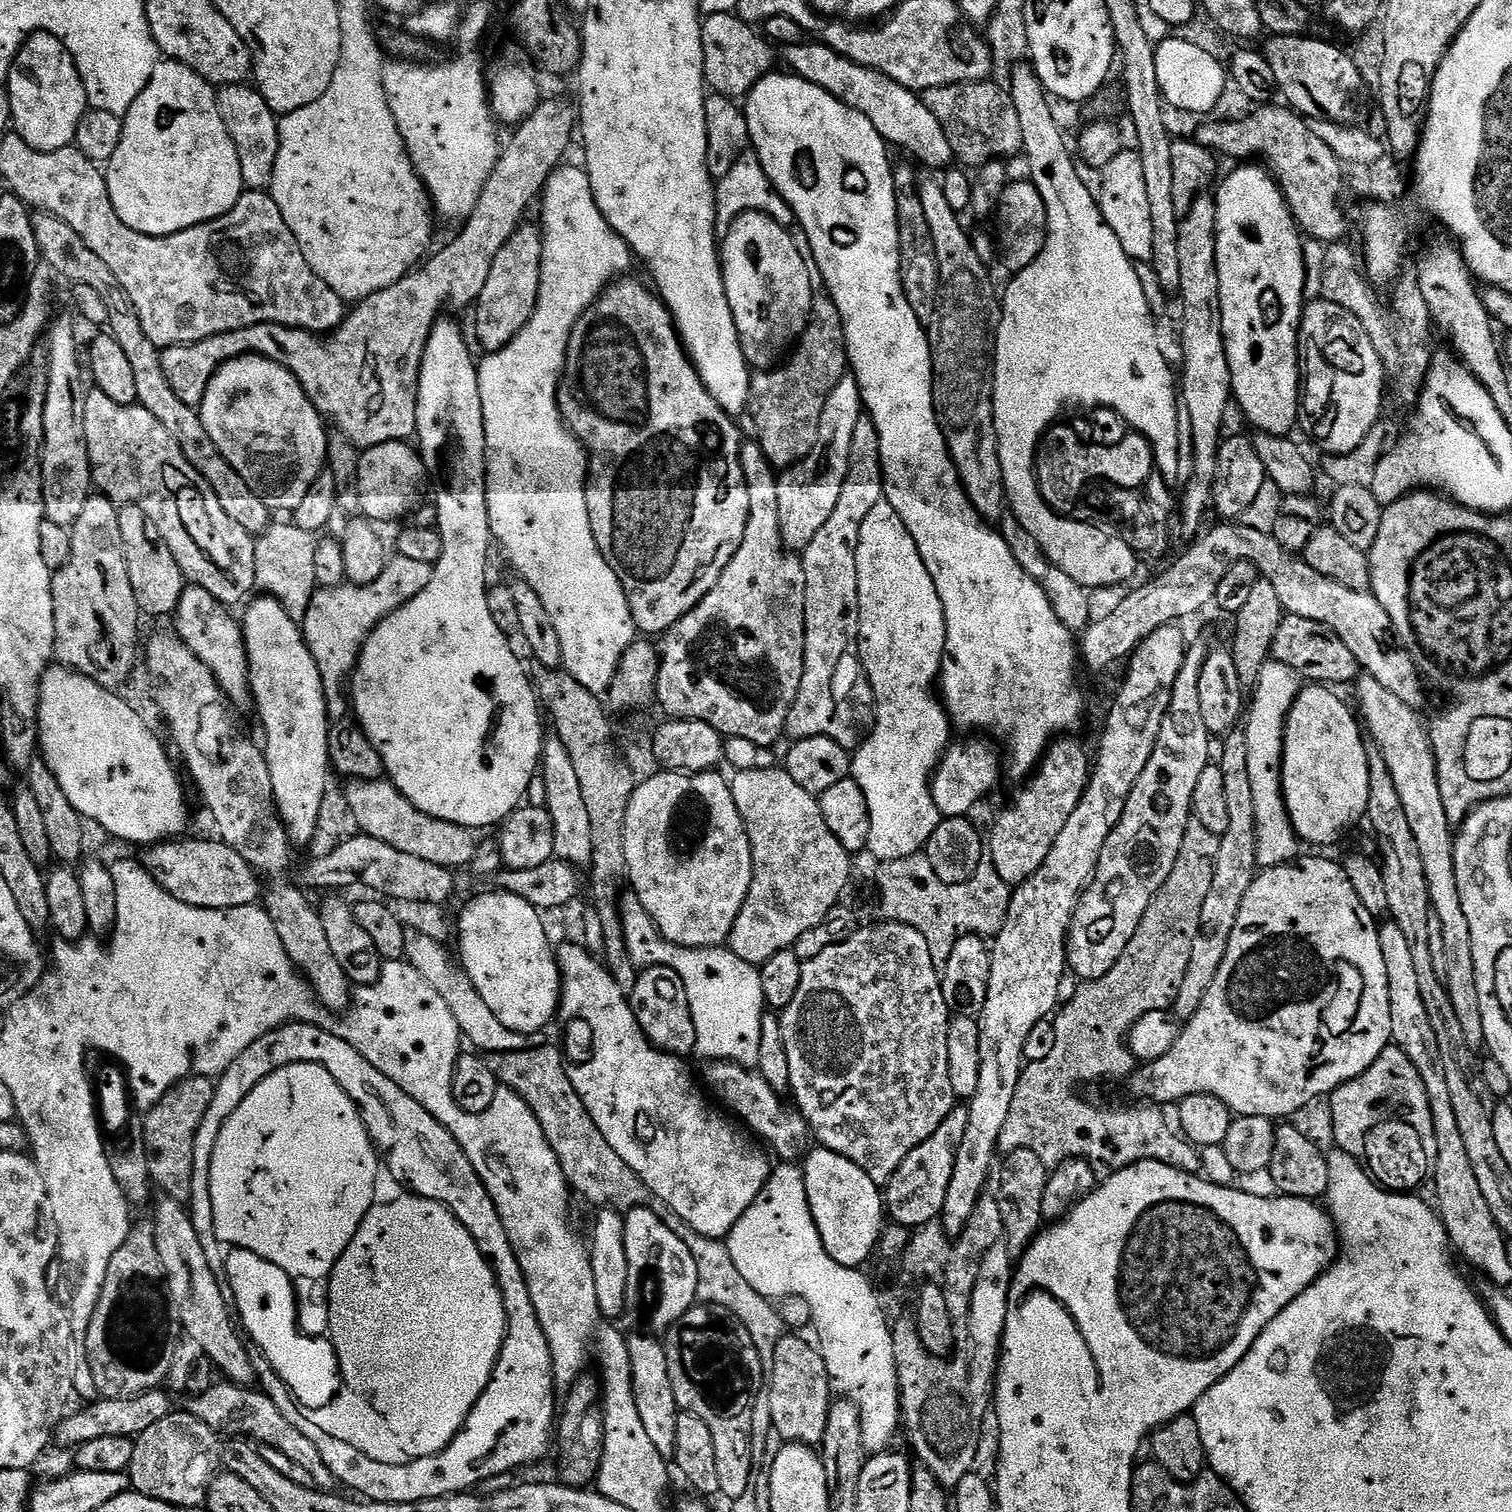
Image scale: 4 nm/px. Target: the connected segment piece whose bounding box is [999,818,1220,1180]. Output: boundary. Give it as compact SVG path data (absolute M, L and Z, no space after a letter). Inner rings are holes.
M1194 818L1189 820L1186 826L1186 834L1182 838L1182 850L1178 850L1178 862L1174 862L1174 870L1170 870L1170 878L1166 878L1164 885L1158 890L1158 894L1152 897L1150 906L1146 910L1146 914L1142 918L1142 922L1138 926L1138 930L1134 934L1132 944L1126 946L1126 950L1122 950L1122 958L1118 958L1118 962L1114 962L1114 966L1108 971L1105 976L1097 980L1085 980L1079 986L1080 989L1072 996L1072 1001L1068 1005L1065 1003L1063 1007L1055 1013L1054 1023L1056 1025L1056 1041L1054 1042L1054 1051L1048 1057L1041 1060L1034 1060L1025 1063L1024 1071L1020 1073L1018 1078L1018 1090L1014 1090L1014 1099L1010 1102L1010 1112L1006 1117L1006 1123L1002 1128L999 1149L1003 1153L1010 1153L1018 1148L1034 1151L1038 1158L1049 1168L1056 1167L1066 1160L1085 1159L1087 1163L1095 1170L1097 1177L1107 1179L1116 1172L1121 1172L1122 1169L1128 1168L1130 1165L1137 1164L1138 1161L1156 1160L1166 1162L1168 1165L1174 1165L1176 1168L1182 1168L1184 1172L1194 1174L1201 1173L1202 1160L1199 1156L1199 1149L1189 1141L1186 1141L1174 1128L1170 1128L1165 1112L1161 1107L1153 1104L1137 1104L1138 1106L1128 1106L1126 1108L1106 1108L1099 1110L1098 1107L1090 1104L1088 1101L1080 1097L1080 1084L1092 1084L1095 1080L1112 1080L1115 1076L1131 1077L1137 1071L1138 1061L1132 1055L1132 1051L1128 1049L1126 1043L1128 1033L1132 1027L1140 1021L1143 1016L1151 1012L1166 1012L1175 1005L1178 998L1178 990L1182 986L1182 978L1186 978L1186 966L1190 962L1190 950L1194 946L1194 938L1200 929L1200 919L1202 918L1202 902L1206 902L1206 894L1210 890L1210 882L1214 882L1214 866L1218 858L1218 846L1220 845L1220 837L1210 834L1210 830L1206 830L1206 826L1202 826L1202 822L1198 822Z

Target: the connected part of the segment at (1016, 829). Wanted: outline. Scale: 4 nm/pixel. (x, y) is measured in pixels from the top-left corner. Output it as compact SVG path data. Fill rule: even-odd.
M1062 736L1049 745L1036 773L1022 786L1025 787L988 834L994 867L1008 885L1024 884L1037 872L1088 787L1090 752L1080 741L1072 738Z

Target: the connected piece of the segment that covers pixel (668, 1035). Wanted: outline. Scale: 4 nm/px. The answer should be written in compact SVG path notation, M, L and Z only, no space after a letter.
M653 963L639 973L634 982L634 990L630 993L630 1003L634 1010L634 1018L638 1018L638 1026L648 1036L655 1048L669 1052L671 1056L691 1057L696 1051L696 1036L692 1021L690 1002L687 1000L686 987L682 978L672 968L664 964Z

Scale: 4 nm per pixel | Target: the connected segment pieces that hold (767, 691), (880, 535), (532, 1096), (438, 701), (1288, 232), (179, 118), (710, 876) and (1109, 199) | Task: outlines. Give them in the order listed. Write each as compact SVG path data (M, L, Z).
M745 443L741 447L740 465L744 471L744 481L750 490L750 514L748 515L746 534L742 538L742 546L738 546L734 558L730 558L730 562L726 566L722 578L718 578L715 586L702 598L702 602L698 602L698 606L694 606L694 610L690 610L675 626L663 633L661 640L664 641L659 641L658 644L660 669L656 679L655 699L658 701L658 704L660 700L661 706L664 707L665 713L663 715L665 717L706 722L710 726L714 726L714 730L718 730L721 736L725 738L737 736L738 738L746 738L749 742L754 742L758 746L772 748L779 742L780 735L782 737L785 735L788 726L788 715L796 701L796 695L802 682L802 674L804 673L804 651L806 650L806 574L804 573L801 557L789 552L780 539L778 486L776 485L778 476L773 469L772 463L768 461L764 451L760 449L759 443Z
M880 500L878 506L874 506L870 514L866 514L866 522L862 522L862 534L858 534L856 565L858 566L858 606L860 607L860 665L864 667L864 673L874 694L876 723L872 725L872 730L864 739L864 743L855 749L850 776L858 782L858 786L862 786L862 794L866 794L866 806L870 810L870 838L867 851L872 852L874 861L881 862L910 858L916 853L923 853L928 847L928 839L938 830L942 819L932 797L932 778L936 769L940 767L940 761L943 760L945 752L950 747L950 741L953 739L951 738L952 732L954 733L953 725L948 719L947 712L944 711L944 705L934 691L934 685L940 675L940 664L944 660L946 618L944 607L938 598L938 590L934 586L934 578L930 578L930 570L926 570L926 562L922 562L922 554L918 554L918 546L914 538L910 538L910 530L906 530L906 522L898 518L898 510L894 510L894 506L890 506L888 500Z
M537 1044L522 1051L491 1053L485 1057L490 1070L503 1086L515 1090L516 1093L534 1110L538 1122L542 1122L542 1130L546 1130L546 1142L558 1154L558 1162L562 1166L573 1193L581 1192L586 1199L596 1206L615 1208L621 1214L627 1214L634 1208L649 1208L694 1254L694 1262L698 1262L697 1301L701 1305L725 1307L734 1314L746 1330L750 1330L750 1338L754 1338L756 1348L761 1354L771 1354L778 1342L786 1335L785 1324L780 1317L780 1309L771 1299L758 1294L742 1274L738 1274L738 1266L734 1266L734 1258L730 1258L730 1250L724 1240L715 1240L709 1236L698 1234L678 1214L674 1214L662 1201L657 1200L652 1192L618 1158L614 1146L602 1138L602 1130L594 1126L582 1098L570 1081L566 1057L559 1045Z
M441 318L430 330L430 338L426 342L426 350L422 354L422 366L420 367L420 381L418 382L418 394L416 395L416 434L415 439L420 440L418 451L423 459L425 469L436 475L436 520L438 531L444 537L444 549L440 559L436 561L432 569L430 586L422 590L422 594L415 596L410 602L406 602L396 612L388 615L382 623L368 636L364 648L360 651L360 661L356 664L356 671L350 677L350 692L352 688L352 704L356 707L355 719L360 729L370 738L374 750L384 763L384 776L391 780L392 785L401 792L409 802L422 814L430 814L430 818L438 818L442 822L457 824L463 828L479 830L488 828L491 824L499 825L508 819L513 812L521 807L524 795L532 784L532 779L537 779L540 768L540 758L544 755L544 741L546 728L540 725L542 720L542 708L538 703L538 697L533 681L524 673L520 660L516 657L514 649L508 645L509 637L502 630L498 630L498 622L490 618L490 606L488 605L488 543L493 543L492 527L488 525L488 447L486 446L486 430L484 429L484 415L482 414L482 394L478 386L477 361L472 361L472 352L468 349L468 340L464 332L452 320Z
M1236 166L1236 169L1220 184L1220 189L1214 192L1217 208L1216 218L1216 260L1218 272L1218 290L1220 291L1220 329L1224 335L1224 349L1232 375L1232 395L1235 403L1240 403L1242 411L1248 415L1250 423L1260 432L1268 432L1272 436L1288 436L1291 428L1296 424L1296 415L1302 412L1302 364L1298 359L1298 333L1300 318L1304 311L1306 297L1304 297L1304 244L1300 241L1301 229L1292 214L1288 201L1284 199L1284 192L1276 183L1267 167L1248 168L1252 166Z
M164 58L154 66L154 74L150 78L150 82L142 90L142 94L138 94L138 98L134 98L134 106L130 106L130 110L122 118L121 141L113 156L106 163L110 202L114 206L118 218L122 218L122 222L126 222L126 226L130 230L138 230L147 236L178 234L187 228L204 224L208 220L217 220L222 214L229 212L240 201L240 197L244 195L246 185L242 178L242 162L238 162L238 150L234 150L234 142L222 122L222 114L218 110L216 94L217 89L213 85L203 80L193 68L187 68L185 64Z
M671 770L657 771L657 776L649 780L640 780L632 791L632 797L626 810L626 822L624 823L624 853L626 854L626 866L628 867L627 883L631 891L638 894L638 902L646 906L646 914L656 923L656 929L670 942L674 942L683 948L718 948L727 945L728 935L732 933L734 922L746 902L746 894L750 890L752 870L754 867L754 846L744 829L742 818L738 814L738 806L732 797L732 786L727 779L719 776L719 771L706 772L673 772Z
M1123 150L1116 158L1111 159L1110 164L1106 165L1099 173L1100 192L1098 188L1098 203L1100 212L1104 215L1104 221L1110 226L1110 230L1114 230L1114 234L1118 234L1118 242L1122 242L1122 250L1126 250L1126 254L1133 262L1151 261L1154 254L1154 226L1150 222L1150 201L1146 198L1146 181L1142 174L1142 158L1139 151Z

